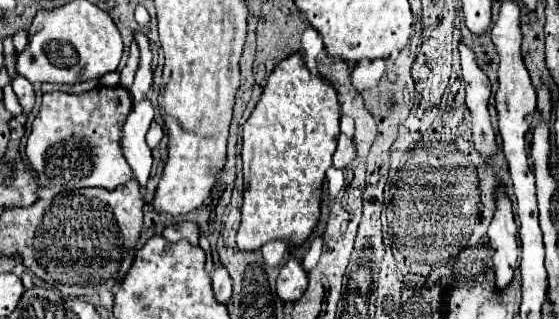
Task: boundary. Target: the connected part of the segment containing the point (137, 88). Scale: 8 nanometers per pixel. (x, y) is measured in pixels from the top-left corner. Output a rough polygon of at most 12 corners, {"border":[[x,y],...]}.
{"border":[[133,32],[139,46],[139,68],[131,86],[133,102],[141,102],[151,86],[151,48],[143,32]]}

